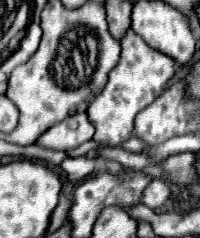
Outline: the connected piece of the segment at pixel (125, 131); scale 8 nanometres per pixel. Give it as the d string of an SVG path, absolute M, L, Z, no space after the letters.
M128 31L120 43L122 43L120 63L110 71L106 87L86 109L86 115L96 129L94 141L108 145L108 147L118 147L120 143L124 143L132 137L134 117L144 107L148 107L160 93L164 93L168 81L176 73L174 71L176 63L170 57L166 57L164 53L158 53L156 49L148 47L142 41L142 37L138 37L134 31Z

